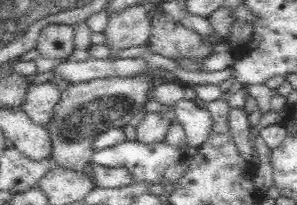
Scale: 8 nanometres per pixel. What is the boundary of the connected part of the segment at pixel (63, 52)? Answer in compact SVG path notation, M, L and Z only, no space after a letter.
M66 24L43 27L36 48L45 58L67 58L75 50L73 27Z

